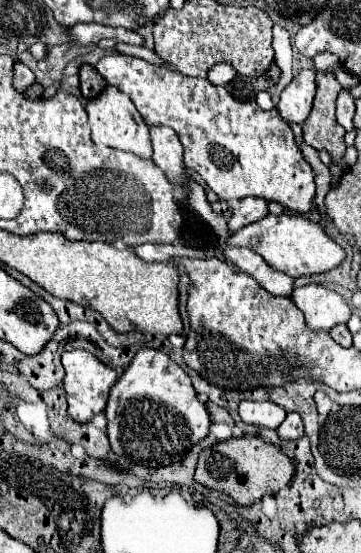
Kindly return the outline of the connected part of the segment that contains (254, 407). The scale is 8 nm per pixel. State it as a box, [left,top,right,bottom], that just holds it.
[239,400,287,428]

